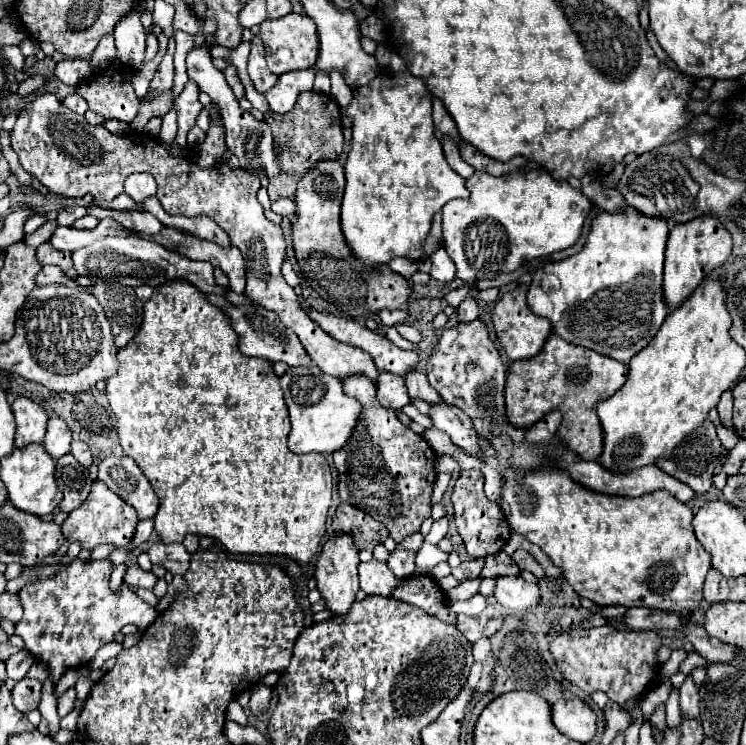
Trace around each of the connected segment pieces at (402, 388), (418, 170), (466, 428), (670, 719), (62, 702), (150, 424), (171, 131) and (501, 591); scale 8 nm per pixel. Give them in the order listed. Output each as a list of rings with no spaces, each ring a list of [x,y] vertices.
[[[380,373],[376,381],[376,397],[382,407],[386,409],[402,409],[410,403],[404,377],[396,377],[394,373]]]
[[[382,71],[370,85],[356,89],[352,103],[342,109],[352,117],[354,127],[352,149],[346,161],[346,189],[340,223],[352,257],[358,257],[368,267],[386,265],[396,257],[406,257],[412,261],[424,259],[424,241],[430,233],[434,213],[452,199],[468,197],[466,181],[446,163],[442,145],[434,135],[430,97],[432,95],[420,77],[414,77],[408,71]]]
[[[440,401],[440,405],[430,405],[428,415],[434,421],[434,427],[444,431],[452,439],[452,443],[456,443],[458,447],[476,455],[478,435],[472,429],[472,421],[464,411],[456,409],[456,405],[448,405],[448,403]]]
[[[672,689],[670,699],[666,703],[666,725],[670,729],[678,729],[682,725],[682,717],[680,717],[680,707],[678,707],[678,689]]]
[[[68,689],[64,695],[60,695],[60,699],[58,699],[58,715],[60,717],[68,715],[74,709],[74,701],[76,701],[76,691],[74,689]]]
[[[172,281],[164,283],[162,287],[154,289],[154,295],[150,301],[144,303],[144,321],[138,331],[138,335],[118,351],[118,371],[110,379],[106,379],[106,395],[110,401],[110,407],[118,419],[118,437],[120,445],[124,449],[124,455],[132,457],[136,465],[144,471],[146,479],[154,487],[160,509],[154,515],[154,529],[160,535],[164,543],[182,543],[188,533],[198,537],[214,537],[218,539],[230,553],[248,553],[248,555],[286,555],[298,565],[306,565],[318,551],[318,545],[326,533],[326,517],[328,509],[332,505],[332,475],[330,465],[326,463],[322,453],[306,453],[296,455],[290,453],[286,447],[286,437],[290,431],[290,419],[288,409],[282,397],[280,379],[272,373],[268,365],[272,365],[266,359],[260,357],[246,357],[238,349],[236,333],[230,327],[230,319],[224,317],[224,313],[208,303],[206,295],[192,287],[186,281]]]
[[[171,109],[162,119],[161,130],[156,135],[156,139],[169,143],[174,141],[176,137],[176,131],[178,131],[178,123],[176,123],[176,111]]]
[[[496,577],[494,599],[506,611],[528,611],[540,603],[540,591],[534,583],[526,583],[522,577]]]

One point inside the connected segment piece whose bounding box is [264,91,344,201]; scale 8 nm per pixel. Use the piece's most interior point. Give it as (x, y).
(313, 131)

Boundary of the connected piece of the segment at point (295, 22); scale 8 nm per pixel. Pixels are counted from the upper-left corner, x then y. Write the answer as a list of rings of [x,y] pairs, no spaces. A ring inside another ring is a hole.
[[[288,13],[286,17],[280,17],[274,21],[264,21],[260,25],[260,37],[268,51],[268,65],[278,75],[286,73],[286,71],[294,71],[294,69],[308,69],[316,63],[318,33],[316,33],[314,21],[308,15]]]

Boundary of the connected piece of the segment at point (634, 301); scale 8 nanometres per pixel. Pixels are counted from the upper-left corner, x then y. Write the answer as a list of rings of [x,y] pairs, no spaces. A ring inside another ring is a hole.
[[[628,209],[622,215],[610,215],[604,211],[592,221],[588,241],[580,253],[564,261],[546,263],[534,273],[526,303],[534,315],[546,317],[552,323],[552,333],[556,333],[564,341],[598,351],[610,359],[628,363],[638,351],[642,351],[654,339],[668,315],[668,309],[662,299],[662,267],[666,239],[666,219],[640,215],[636,209]],[[546,275],[556,275],[560,279],[558,291],[546,291],[542,287],[542,277]]]

